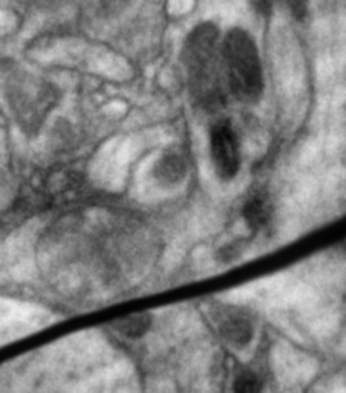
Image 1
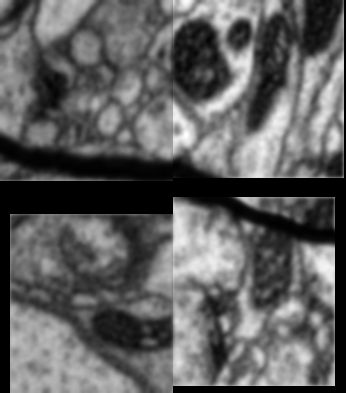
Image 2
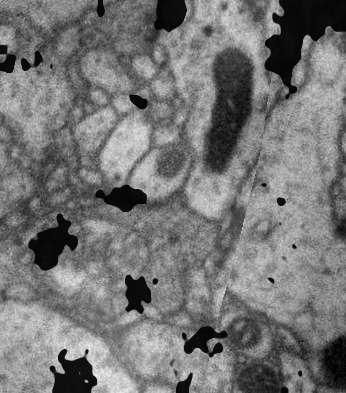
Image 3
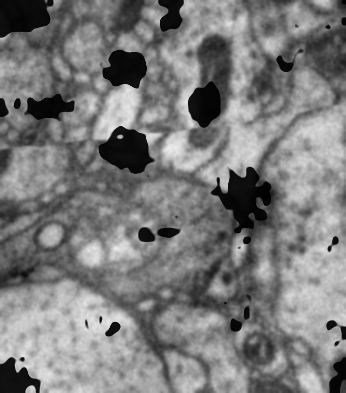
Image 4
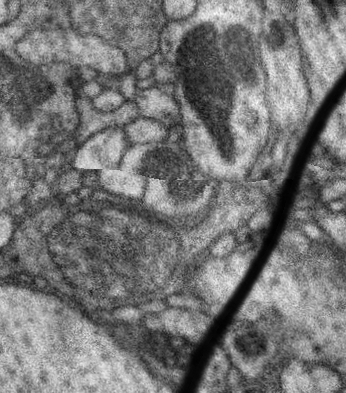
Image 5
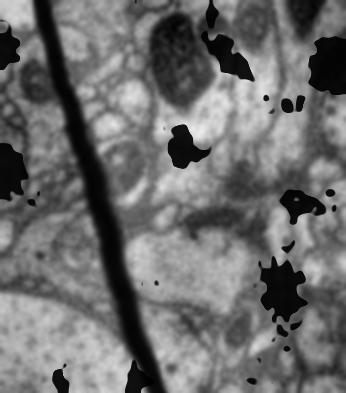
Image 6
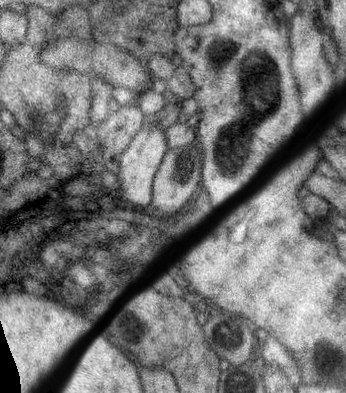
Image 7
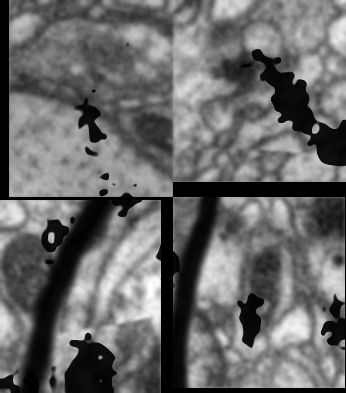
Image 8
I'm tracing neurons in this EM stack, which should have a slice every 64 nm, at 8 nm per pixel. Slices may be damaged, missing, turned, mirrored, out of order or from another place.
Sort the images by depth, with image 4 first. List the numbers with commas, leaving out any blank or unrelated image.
4, 3, 7, 1, 5, 6, 8, 2

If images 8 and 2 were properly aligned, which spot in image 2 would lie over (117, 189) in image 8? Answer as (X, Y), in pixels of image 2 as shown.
(82, 390)

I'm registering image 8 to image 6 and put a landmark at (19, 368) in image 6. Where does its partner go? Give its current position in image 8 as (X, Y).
(38, 167)

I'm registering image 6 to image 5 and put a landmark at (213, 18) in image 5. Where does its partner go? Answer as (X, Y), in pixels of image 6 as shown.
(188, 6)

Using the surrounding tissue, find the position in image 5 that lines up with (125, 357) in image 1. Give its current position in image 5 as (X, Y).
(169, 389)

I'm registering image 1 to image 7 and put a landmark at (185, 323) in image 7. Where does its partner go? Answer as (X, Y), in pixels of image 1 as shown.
(188, 317)

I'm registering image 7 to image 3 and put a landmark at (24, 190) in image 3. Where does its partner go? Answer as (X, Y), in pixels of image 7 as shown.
(45, 188)

